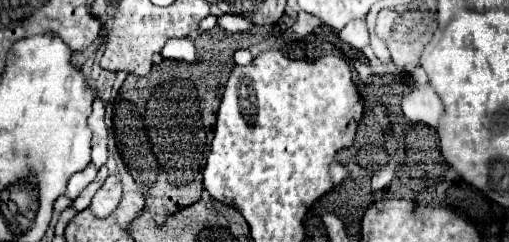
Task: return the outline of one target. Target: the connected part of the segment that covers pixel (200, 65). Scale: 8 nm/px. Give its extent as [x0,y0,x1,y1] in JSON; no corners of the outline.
[113,26,265,224]

